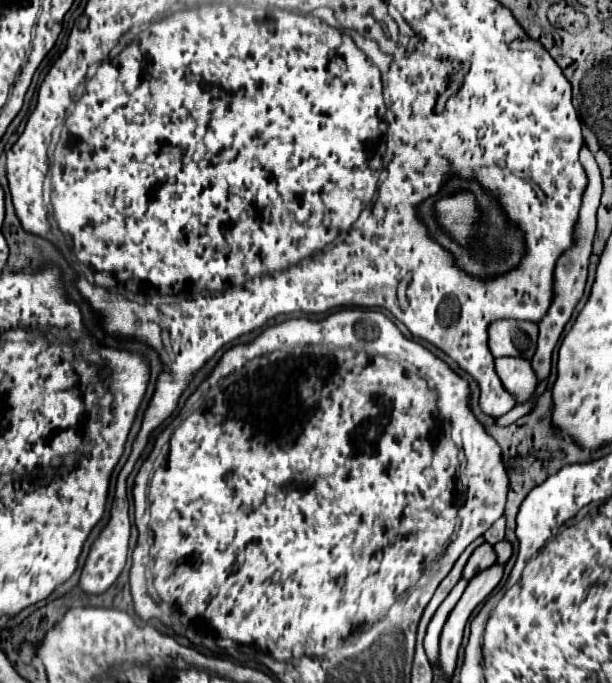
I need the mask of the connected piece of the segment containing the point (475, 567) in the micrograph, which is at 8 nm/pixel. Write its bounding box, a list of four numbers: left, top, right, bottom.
[462,544,496,580]

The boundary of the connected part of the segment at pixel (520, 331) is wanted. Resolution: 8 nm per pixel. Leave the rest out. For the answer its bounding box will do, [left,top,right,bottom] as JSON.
[488,320,538,360]

